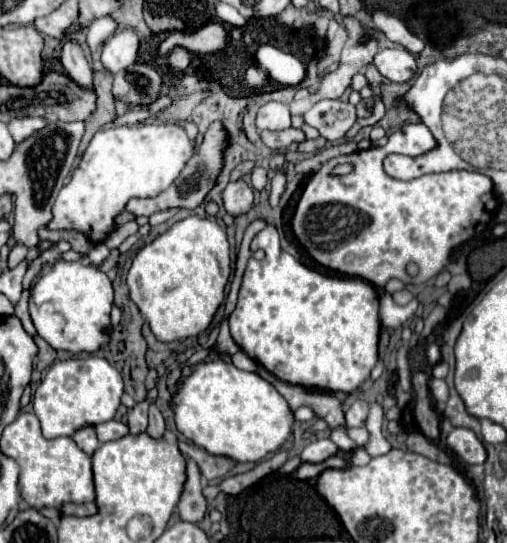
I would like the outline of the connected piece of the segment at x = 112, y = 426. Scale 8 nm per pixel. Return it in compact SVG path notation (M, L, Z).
M108 420L108 422L102 422L96 428L96 434L98 434L98 440L100 442L110 442L110 440L118 440L122 436L128 434L128 426L120 420Z

